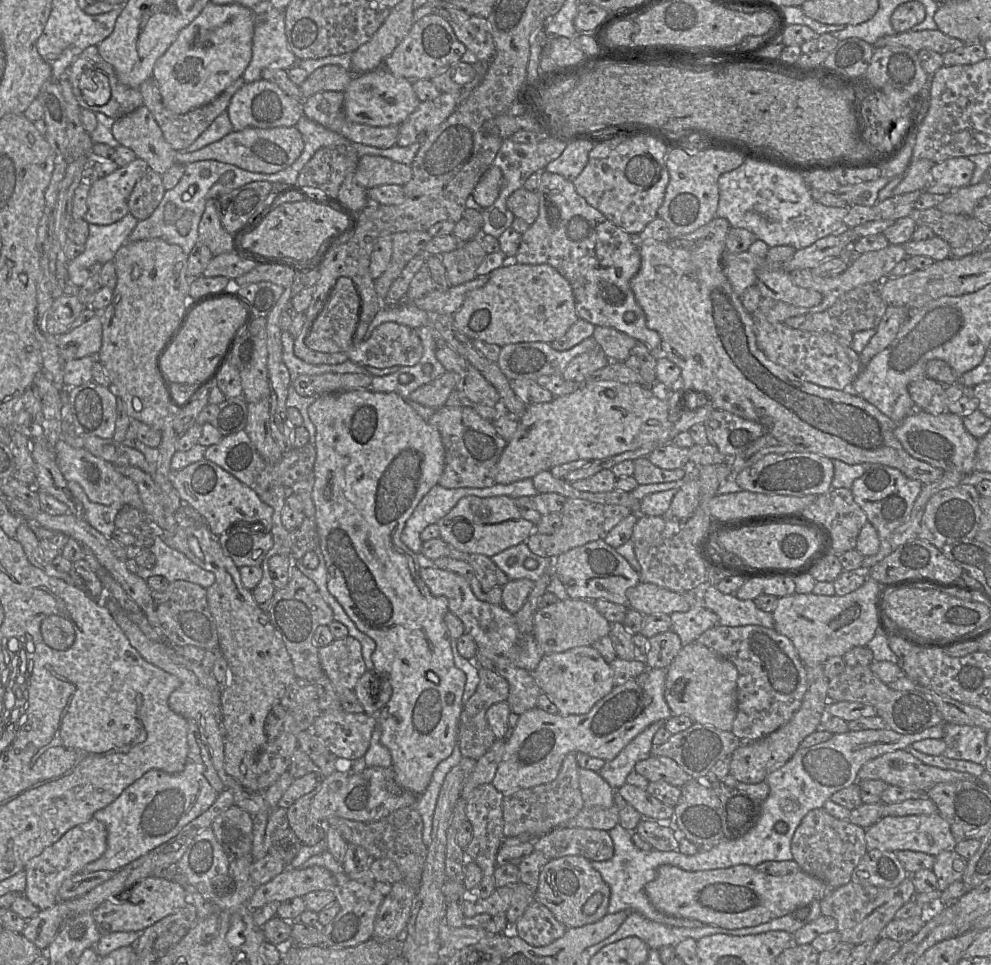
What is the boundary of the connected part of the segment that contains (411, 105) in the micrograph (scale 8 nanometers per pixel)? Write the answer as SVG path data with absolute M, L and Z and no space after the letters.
M384 65L379 69L355 74L344 90L344 110L347 118L355 123L370 126L400 125L421 103L413 89L413 82L396 77Z

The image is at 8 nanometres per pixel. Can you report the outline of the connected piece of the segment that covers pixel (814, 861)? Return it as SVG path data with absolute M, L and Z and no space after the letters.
M823 808L809 811L797 827L791 841L793 859L800 870L815 877L831 889L851 881L851 875L867 851L866 829L831 816Z

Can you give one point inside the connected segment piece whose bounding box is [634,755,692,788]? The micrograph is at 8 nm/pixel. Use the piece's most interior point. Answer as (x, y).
(654, 768)

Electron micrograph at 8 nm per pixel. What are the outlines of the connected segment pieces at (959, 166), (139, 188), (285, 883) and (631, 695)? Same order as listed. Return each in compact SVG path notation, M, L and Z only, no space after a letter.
M953 157L935 163L931 168L931 181L951 189L970 184L975 164L966 157Z
M149 168L136 182L129 196L129 213L138 221L149 218L159 205L165 191L161 175Z
M287 867L273 879L256 888L249 901L249 908L254 911L268 903L281 903L295 897L304 897L313 891L332 891L336 885L336 877L323 867Z
M646 669L625 684L615 686L586 714L562 716L537 707L524 712L519 715L511 737L505 740L504 754L491 784L507 794L550 783L569 753L583 752L604 761L614 759L649 725L673 715L664 696L665 681L666 669Z

